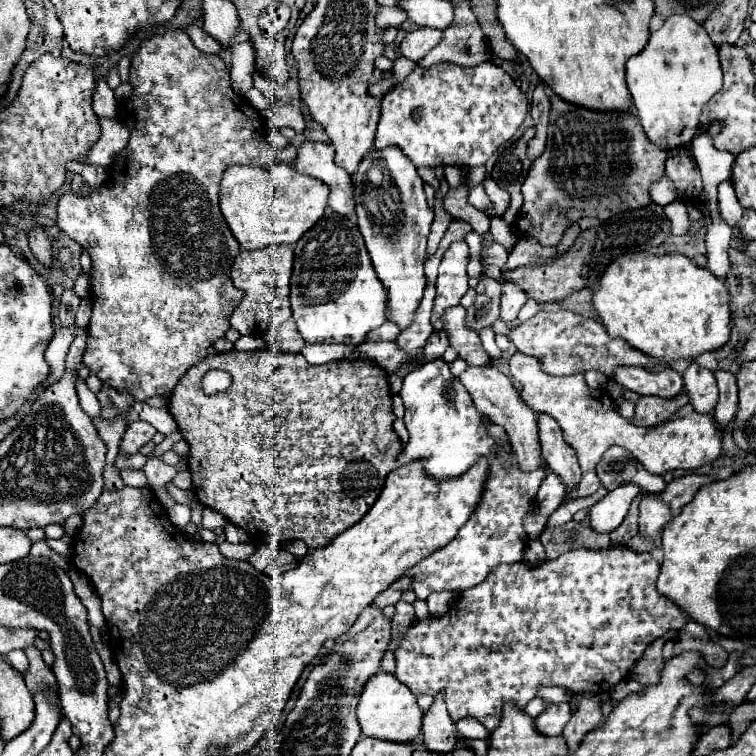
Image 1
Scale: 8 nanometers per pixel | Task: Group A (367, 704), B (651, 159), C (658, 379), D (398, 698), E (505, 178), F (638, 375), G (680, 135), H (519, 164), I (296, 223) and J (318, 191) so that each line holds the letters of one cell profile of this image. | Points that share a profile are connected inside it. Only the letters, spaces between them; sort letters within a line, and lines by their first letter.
A D
B
C F
E H
G
I J

